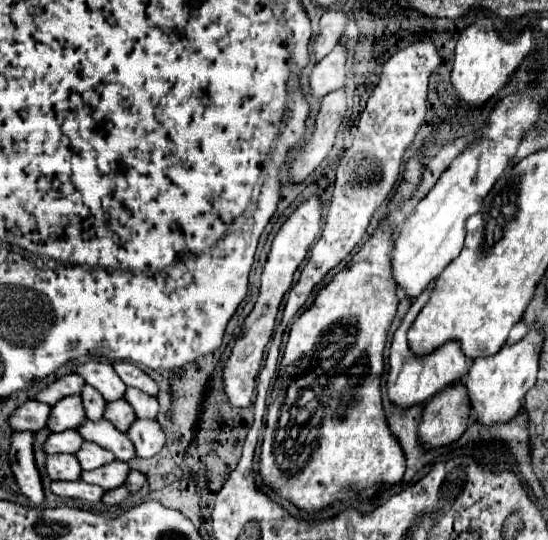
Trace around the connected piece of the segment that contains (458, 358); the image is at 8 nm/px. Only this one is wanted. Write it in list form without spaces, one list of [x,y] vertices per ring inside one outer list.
[[[431,281],[431,285],[423,291],[421,297],[417,297],[413,301],[413,305],[409,307],[405,319],[401,321],[399,329],[395,331],[393,335],[393,343],[391,343],[391,355],[389,355],[389,379],[387,379],[387,393],[389,393],[389,399],[399,405],[399,407],[411,407],[415,403],[425,403],[429,401],[435,393],[439,393],[441,389],[445,389],[447,385],[455,383],[455,381],[461,381],[467,373],[467,365],[465,365],[465,355],[461,351],[461,345],[459,341],[447,341],[443,343],[441,347],[437,347],[435,351],[427,353],[427,355],[415,355],[409,347],[409,341],[407,341],[407,331],[411,327],[411,323],[415,321],[417,313],[423,309],[423,305],[427,303],[429,299],[429,293],[431,293],[431,287],[433,287],[435,281]]]

